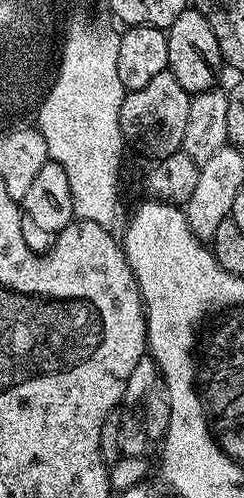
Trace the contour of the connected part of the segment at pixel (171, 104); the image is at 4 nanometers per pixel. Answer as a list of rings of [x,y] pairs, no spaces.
[[[168,71],[155,75],[155,79],[150,79],[144,87],[126,92],[119,111],[122,138],[128,144],[130,141],[143,156],[153,157],[154,162],[170,157],[180,150],[183,143],[190,96],[183,87],[179,87],[179,79]]]

